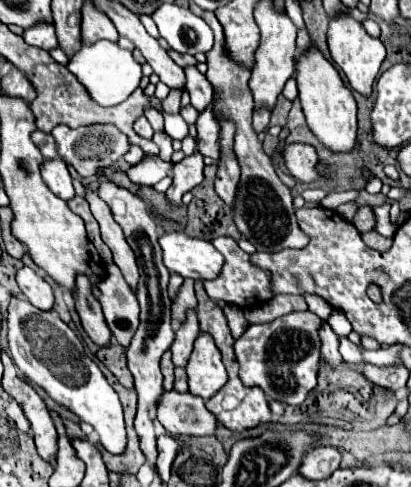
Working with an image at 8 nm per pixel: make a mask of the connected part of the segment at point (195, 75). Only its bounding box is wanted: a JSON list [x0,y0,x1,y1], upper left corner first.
[185,66,213,112]

